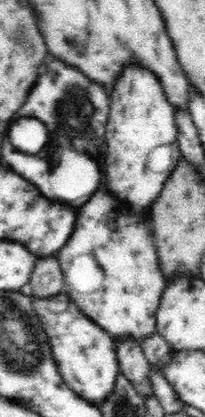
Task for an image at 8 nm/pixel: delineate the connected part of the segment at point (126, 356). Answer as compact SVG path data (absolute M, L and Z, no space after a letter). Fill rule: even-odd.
M116 341L119 370L134 385L136 392L144 396L153 394L150 381L150 363L143 354L140 343L136 341Z

